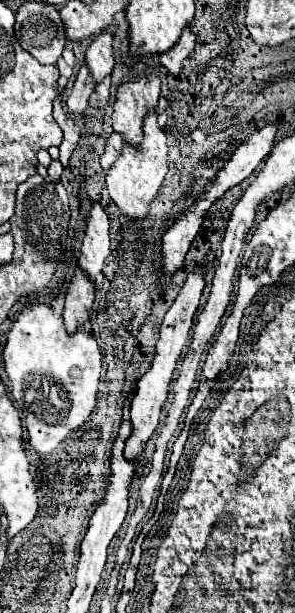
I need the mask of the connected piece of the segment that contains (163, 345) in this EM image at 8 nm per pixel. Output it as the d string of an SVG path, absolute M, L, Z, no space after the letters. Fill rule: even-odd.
M200 265L196 267L184 287L180 289L174 305L170 307L170 311L166 313L164 317L164 323L160 327L160 337L158 337L158 343L156 343L156 357L154 357L154 363L150 367L148 373L144 373L140 379L138 379L138 391L132 399L132 409L130 409L130 415L132 415L132 437L128 439L126 443L126 455L128 459L138 459L142 455L142 449L146 445L146 441L150 439L150 435L154 433L154 429L158 427L158 419L160 419L160 411L168 399L168 387L172 383L172 373L174 373L174 367L176 367L176 361L180 359L180 353L184 349L184 343L188 339L188 331L190 331L190 325L192 325L192 319L194 319L194 313L198 311L198 305L200 305L200 297L202 297L202 291L206 287L206 281L204 281L204 275L206 275L206 269Z

